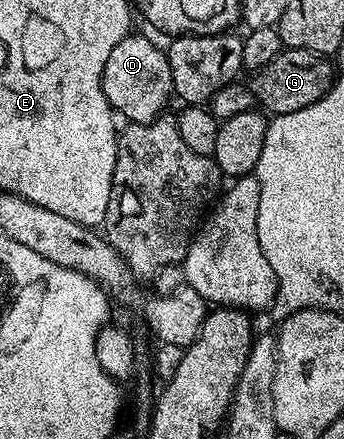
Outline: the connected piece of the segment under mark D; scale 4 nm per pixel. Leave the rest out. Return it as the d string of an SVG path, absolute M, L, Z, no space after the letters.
M128 35L113 47L109 63L103 72L105 99L112 110L121 112L125 118L136 125L144 125L156 120L159 113L173 97L173 75L169 71L169 59L162 48L158 49L147 37Z

